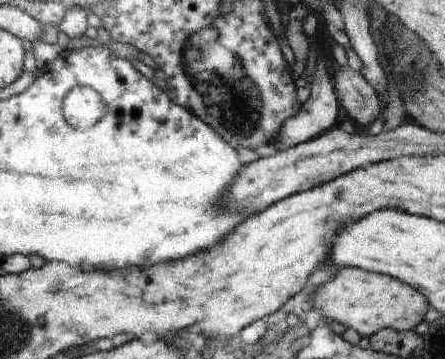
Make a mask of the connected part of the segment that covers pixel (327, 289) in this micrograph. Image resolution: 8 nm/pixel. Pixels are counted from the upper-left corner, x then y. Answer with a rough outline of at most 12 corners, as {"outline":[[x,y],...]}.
{"outline":[[335,268],[312,310],[370,338],[415,330],[429,308],[387,274]]}

